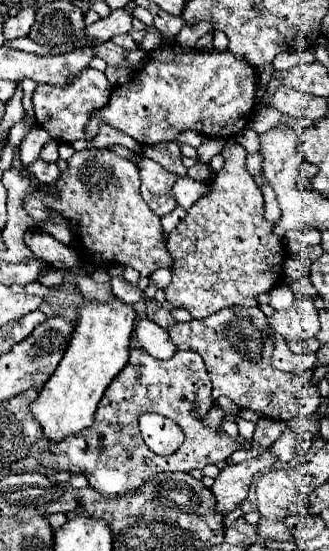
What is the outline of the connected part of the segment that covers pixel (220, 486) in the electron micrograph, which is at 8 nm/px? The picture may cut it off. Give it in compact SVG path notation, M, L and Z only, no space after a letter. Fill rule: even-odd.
M262 448L256 458L222 468L220 476L216 476L212 484L212 494L216 496L216 506L220 514L228 514L230 510L234 510L248 496L248 488L254 474L264 468L270 468L274 462L274 452L270 448Z

